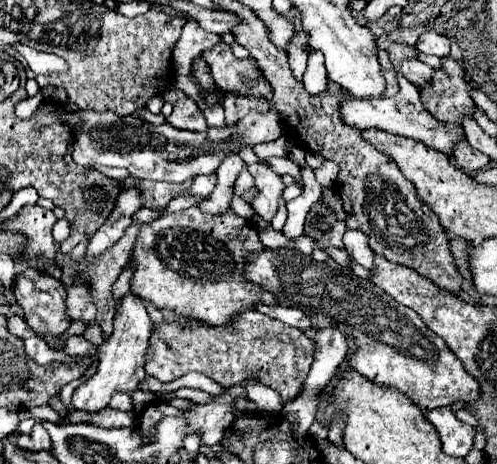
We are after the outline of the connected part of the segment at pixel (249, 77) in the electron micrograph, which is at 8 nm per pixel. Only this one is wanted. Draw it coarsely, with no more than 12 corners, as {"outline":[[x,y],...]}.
{"outline":[[228,43],[202,51],[224,93],[272,99],[254,57],[234,57]]}

